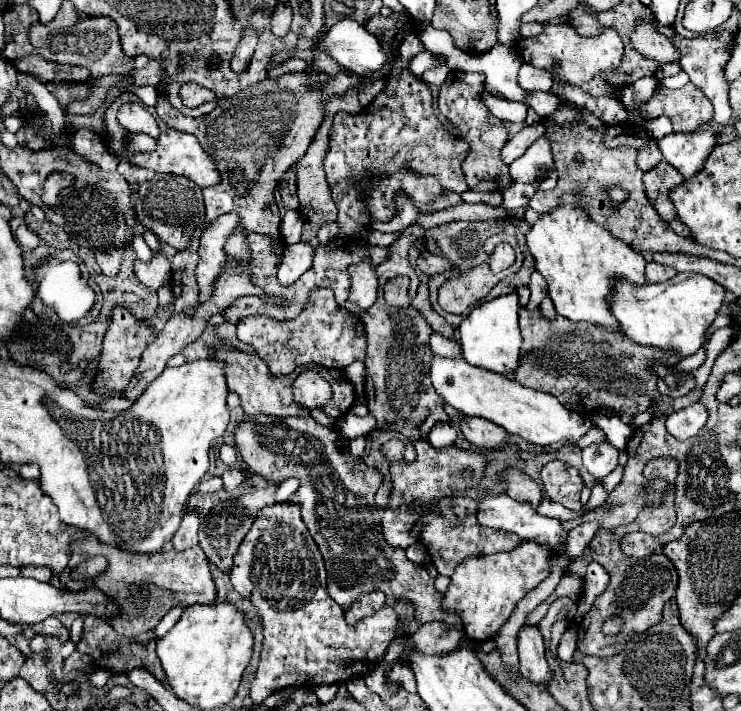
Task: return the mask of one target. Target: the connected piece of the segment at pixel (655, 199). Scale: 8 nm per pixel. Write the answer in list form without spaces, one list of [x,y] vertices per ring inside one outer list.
[[[661,161],[657,167],[653,167],[651,171],[647,171],[643,175],[645,193],[647,193],[651,205],[655,207],[655,211],[661,215],[661,219],[665,223],[675,219],[675,207],[669,199],[669,193],[681,181],[683,181],[681,173],[677,169],[673,169],[667,161]]]

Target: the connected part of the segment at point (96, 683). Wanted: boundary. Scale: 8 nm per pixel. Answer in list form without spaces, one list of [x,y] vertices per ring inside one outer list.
[[[95,669],[95,671],[89,673],[89,681],[91,681],[93,687],[97,687],[97,689],[103,689],[105,683],[109,681],[109,677],[111,677],[111,673],[107,673],[105,669]]]

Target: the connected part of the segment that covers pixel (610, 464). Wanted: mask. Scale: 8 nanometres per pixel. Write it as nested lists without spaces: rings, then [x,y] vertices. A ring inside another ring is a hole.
[[[609,441],[583,449],[583,465],[595,477],[603,479],[617,467],[617,449]]]

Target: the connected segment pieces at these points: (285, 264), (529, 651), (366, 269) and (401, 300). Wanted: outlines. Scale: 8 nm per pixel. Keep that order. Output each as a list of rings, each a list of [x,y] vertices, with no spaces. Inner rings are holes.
[[[299,241],[295,245],[287,245],[285,253],[283,253],[283,261],[279,265],[279,281],[283,285],[291,285],[295,283],[309,267],[313,261],[313,247],[307,241]]]
[[[521,625],[517,633],[519,671],[533,683],[547,683],[553,673],[545,659],[545,645],[537,625]]]
[[[361,261],[359,265],[351,265],[347,271],[351,277],[349,301],[361,307],[363,311],[367,311],[377,299],[377,275],[367,261]]]
[[[407,277],[389,279],[385,283],[385,299],[387,299],[387,303],[393,305],[393,307],[409,307],[411,301],[409,301],[407,289],[409,289],[409,279]]]

